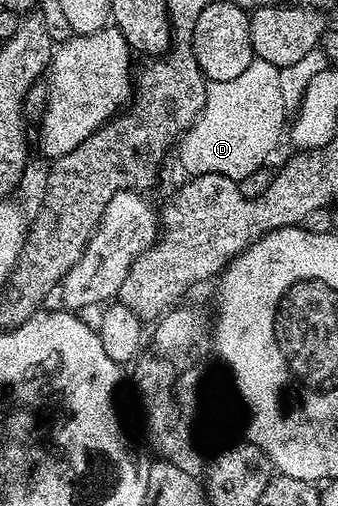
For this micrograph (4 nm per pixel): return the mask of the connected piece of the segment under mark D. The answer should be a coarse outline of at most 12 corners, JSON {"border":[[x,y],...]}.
{"border":[[272,62],[207,87],[187,173],[242,182],[288,124]]}

